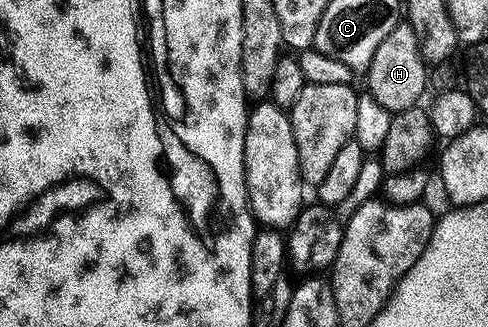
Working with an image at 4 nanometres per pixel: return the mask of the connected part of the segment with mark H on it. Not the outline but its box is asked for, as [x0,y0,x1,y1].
[365,21,428,113]

